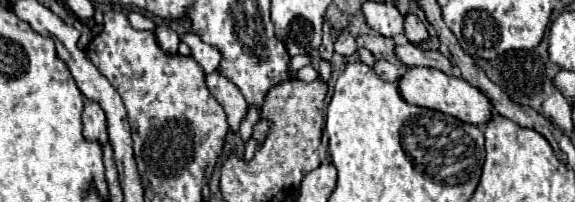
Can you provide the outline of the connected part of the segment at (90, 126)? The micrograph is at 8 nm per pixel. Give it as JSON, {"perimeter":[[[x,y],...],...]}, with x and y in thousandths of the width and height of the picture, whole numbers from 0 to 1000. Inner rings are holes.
{"perimeter":[[[148,500],[144,530],[144,668],[172,708],[186,698],[186,609],[183,559],[169,500]]]}

